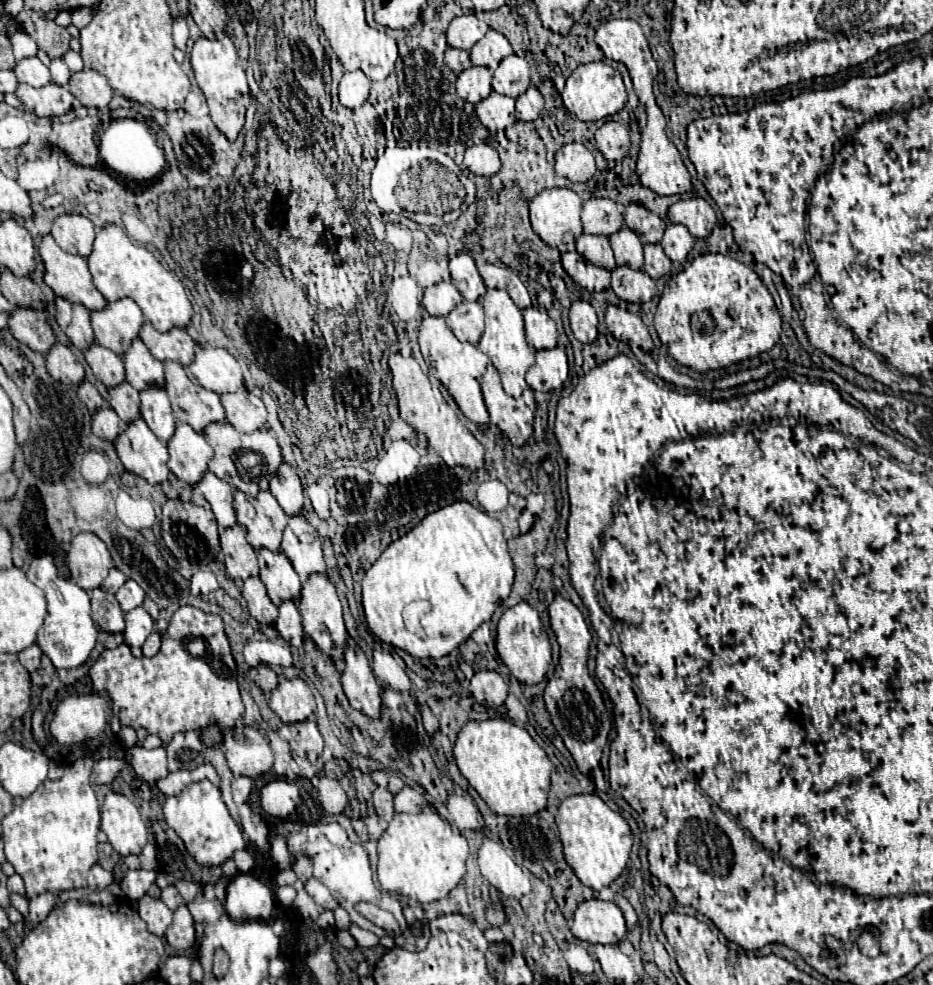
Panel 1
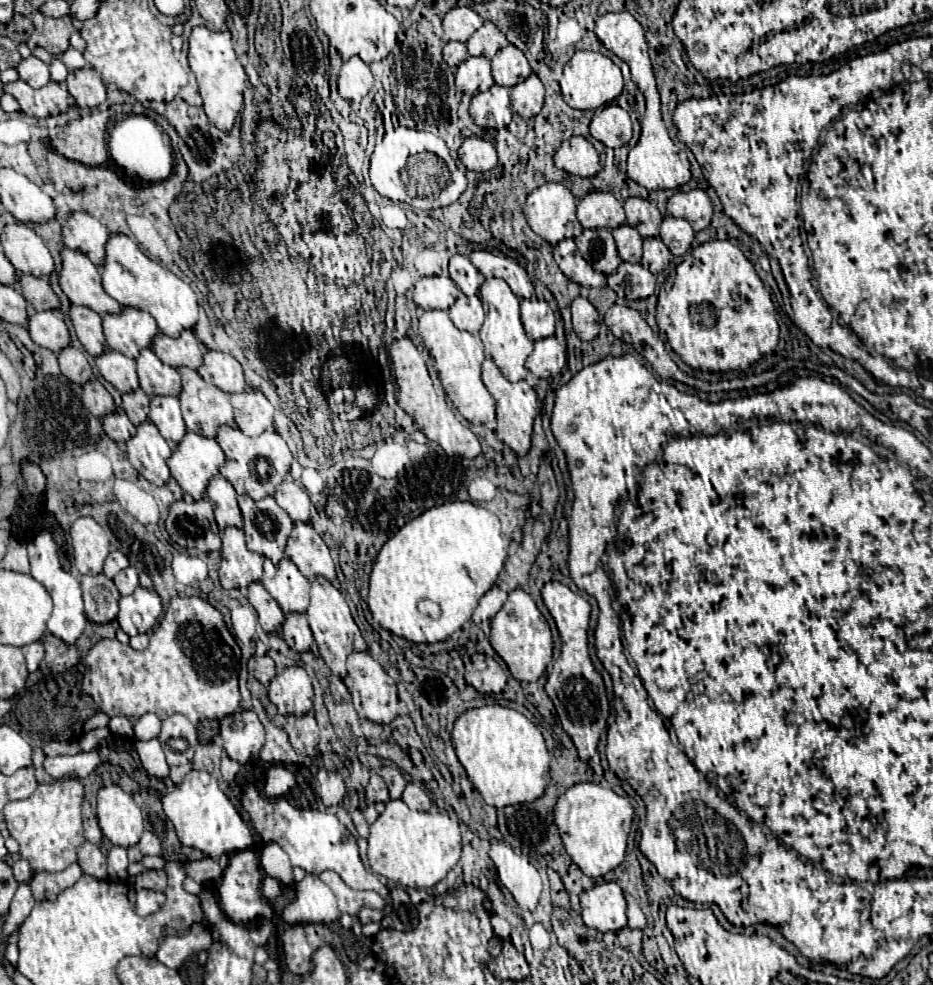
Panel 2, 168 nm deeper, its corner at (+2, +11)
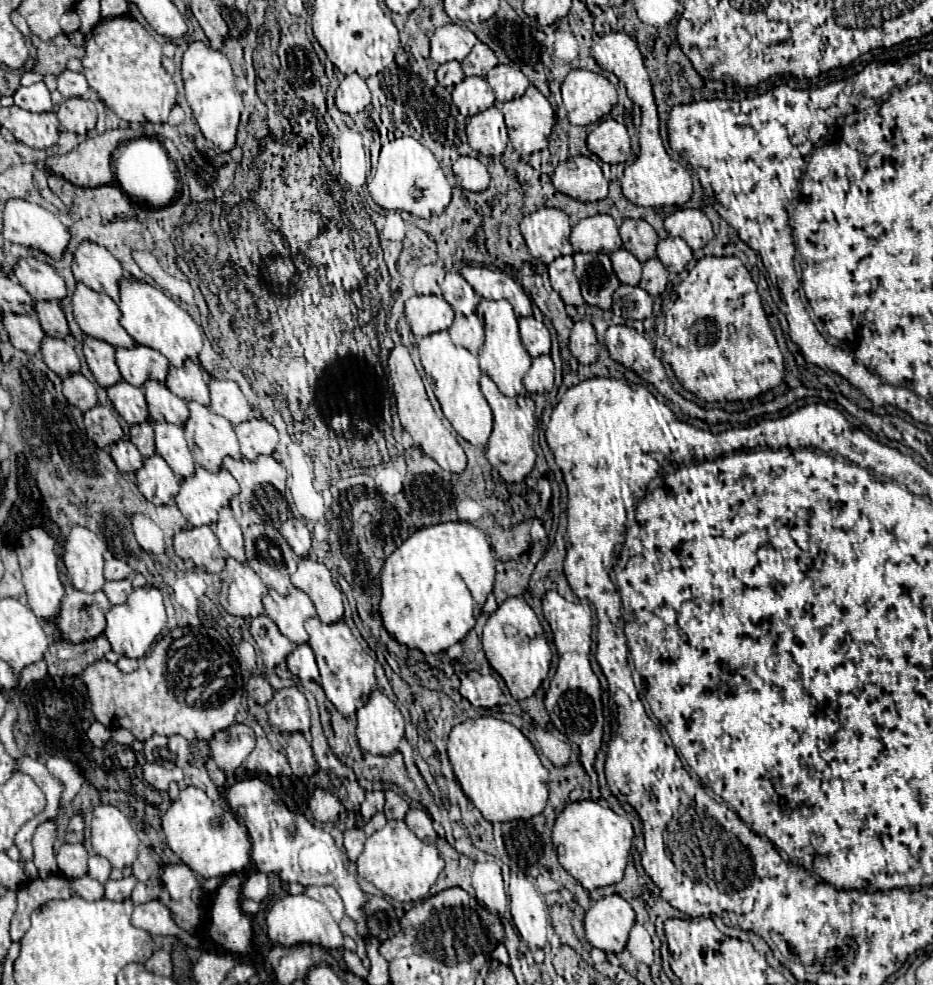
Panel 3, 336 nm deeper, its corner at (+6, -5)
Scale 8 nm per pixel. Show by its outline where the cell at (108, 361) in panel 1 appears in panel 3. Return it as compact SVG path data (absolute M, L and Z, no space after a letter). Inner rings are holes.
M124 380L118 384L106 388L108 398L112 400L116 412L128 422L128 424L140 424L148 420L148 408L146 408L146 398L142 388L136 388Z

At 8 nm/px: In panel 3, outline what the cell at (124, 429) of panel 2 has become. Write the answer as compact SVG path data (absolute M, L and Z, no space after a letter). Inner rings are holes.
M118 440L118 444L110 446L110 456L120 470L136 472L142 466L142 454L130 440Z

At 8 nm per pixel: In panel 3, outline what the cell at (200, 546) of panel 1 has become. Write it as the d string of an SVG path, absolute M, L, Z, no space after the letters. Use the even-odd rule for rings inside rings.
M210 526L182 528L178 534L174 534L174 550L182 560L192 560L206 572L218 574L224 570L222 548Z

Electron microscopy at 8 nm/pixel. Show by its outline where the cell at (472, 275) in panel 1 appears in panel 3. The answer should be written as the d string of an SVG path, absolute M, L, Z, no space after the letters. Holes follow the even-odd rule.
M458 272L446 274L442 282L442 296L456 312L462 312L464 316L470 316L470 312L476 312L476 306L482 300L482 296L478 296Z

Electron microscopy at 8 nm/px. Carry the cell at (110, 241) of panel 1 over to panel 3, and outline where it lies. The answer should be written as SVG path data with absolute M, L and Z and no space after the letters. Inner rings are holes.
M136 278L120 280L120 300L118 308L122 312L122 328L138 342L162 352L172 366L182 366L186 358L196 358L202 348L202 328L192 320L192 316L166 296L160 288L154 288Z

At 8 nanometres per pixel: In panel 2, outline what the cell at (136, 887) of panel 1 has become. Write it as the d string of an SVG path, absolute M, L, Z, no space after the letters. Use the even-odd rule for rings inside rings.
M112 846L106 854L106 864L108 864L108 878L110 880L118 880L118 882L128 882L128 856L126 856L126 848L120 846Z

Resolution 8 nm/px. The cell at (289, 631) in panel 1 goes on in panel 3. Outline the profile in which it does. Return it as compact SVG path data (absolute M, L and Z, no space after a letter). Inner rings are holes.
M298 644L290 656L286 658L288 670L298 676L300 680L314 680L318 682L318 666L314 660L314 652L308 644Z

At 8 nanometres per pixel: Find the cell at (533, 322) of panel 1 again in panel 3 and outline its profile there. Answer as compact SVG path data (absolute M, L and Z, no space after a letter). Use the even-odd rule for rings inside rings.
M528 316L528 318L518 318L518 324L520 324L522 344L526 346L532 358L550 354L550 332L544 326L544 322Z

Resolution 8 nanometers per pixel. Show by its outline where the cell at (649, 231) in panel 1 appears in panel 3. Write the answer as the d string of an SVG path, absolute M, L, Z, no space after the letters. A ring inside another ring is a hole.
M624 220L620 226L620 236L624 248L632 252L640 262L656 256L658 234L646 220Z

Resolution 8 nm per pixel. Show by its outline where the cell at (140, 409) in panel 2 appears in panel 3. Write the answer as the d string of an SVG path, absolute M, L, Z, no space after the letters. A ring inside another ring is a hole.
M146 420L142 424L132 424L130 426L130 440L136 444L136 448L140 450L140 454L152 456L156 452L154 448L154 430L152 430L152 422Z

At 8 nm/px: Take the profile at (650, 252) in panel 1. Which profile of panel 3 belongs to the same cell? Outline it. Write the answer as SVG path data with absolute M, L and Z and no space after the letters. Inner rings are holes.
M658 258L646 260L644 270L642 270L640 288L650 292L652 296L658 296L666 290L666 284L668 284L668 270L664 268L664 264Z

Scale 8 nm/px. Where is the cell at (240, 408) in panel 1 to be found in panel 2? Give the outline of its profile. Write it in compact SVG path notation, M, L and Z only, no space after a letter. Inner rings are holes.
M260 390L232 394L230 402L234 406L236 424L246 436L258 436L272 428L274 406L266 400L266 396Z

